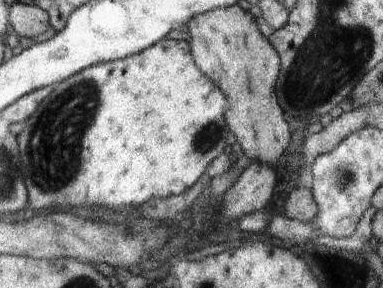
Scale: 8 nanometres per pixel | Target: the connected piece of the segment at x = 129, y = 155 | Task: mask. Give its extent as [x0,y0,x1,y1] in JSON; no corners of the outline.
[16,37,228,217]

